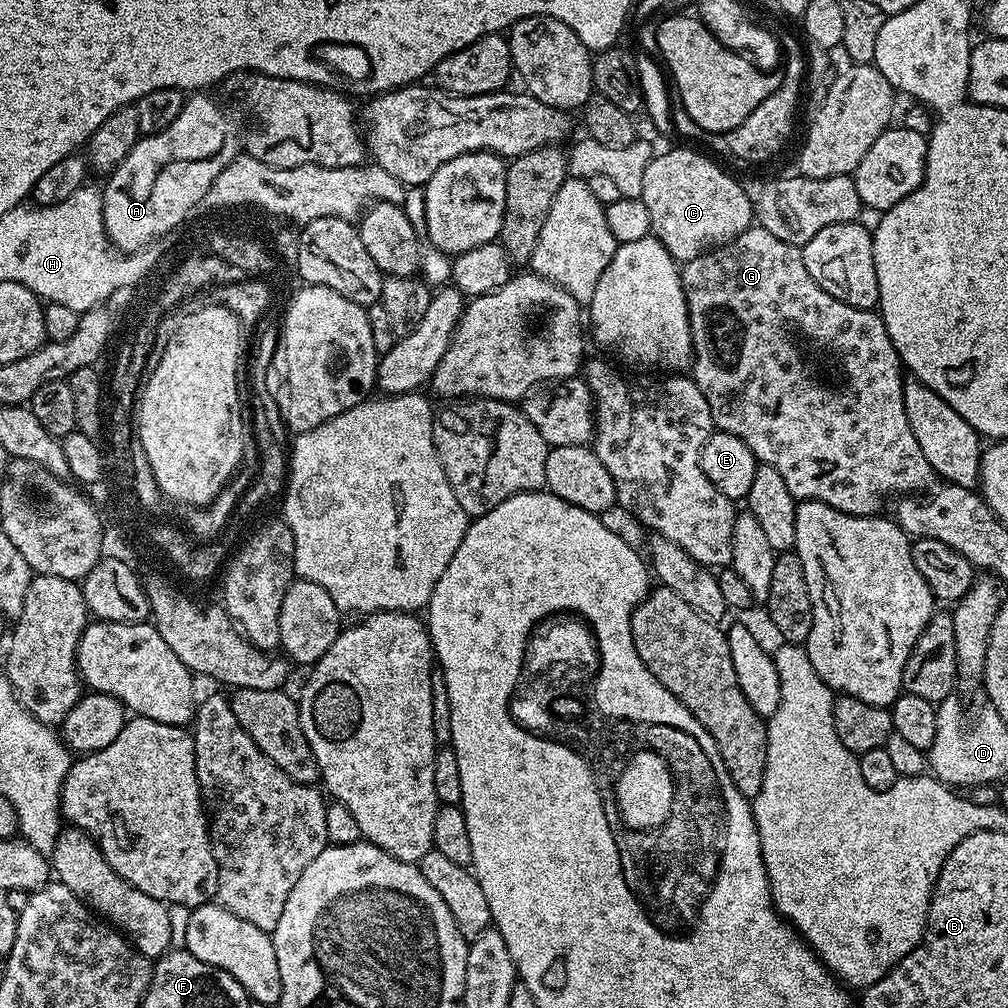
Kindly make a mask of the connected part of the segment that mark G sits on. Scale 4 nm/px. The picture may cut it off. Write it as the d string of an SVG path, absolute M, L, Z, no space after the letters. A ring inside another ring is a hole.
M759 226L747 228L742 234L738 234L738 238L723 244L721 248L713 248L710 252L703 252L698 258L683 261L680 277L686 294L692 335L690 376L695 380L698 390L702 390L706 402L710 402L713 425L721 432L734 434L734 438L742 438L742 442L750 446L759 463L774 466L774 470L782 474L782 482L786 482L790 494L796 501L817 500L826 502L826 506L834 506L834 510L842 510L851 516L874 516L881 511L880 507L883 506L887 496L896 498L901 494L920 494L933 483L931 480L934 480L934 473L930 462L926 462L926 454L922 454L922 446L918 446L918 438L914 438L914 430L910 430L910 421L906 418L906 402L903 401L906 369L900 363L898 350L894 350L894 342L890 342L890 334L879 311L855 308L846 302L838 302L838 298L826 294L826 290L822 290L822 286L818 286L818 282L810 278L810 270L806 270L803 251L790 242L782 242L782 238L770 234L770 230ZM795 332L805 336L818 351L829 352L834 359L840 360L840 392L827 388L822 381L812 377L807 362L800 357Z

